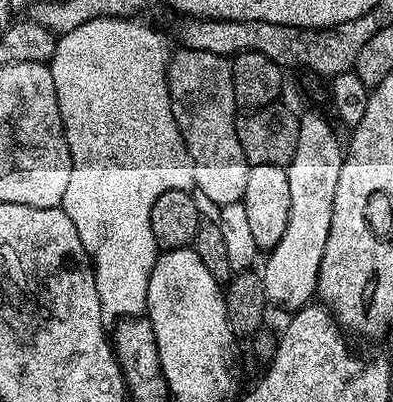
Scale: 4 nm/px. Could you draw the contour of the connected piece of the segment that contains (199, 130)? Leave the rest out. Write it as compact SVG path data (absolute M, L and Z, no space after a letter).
M178 49L170 56L170 63L166 66L166 84L168 85L168 93L170 94L170 104L172 105L172 117L176 117L176 125L180 129L180 133L184 137L184 145L188 149L188 153L192 157L192 169L194 170L194 186L197 194L208 202L215 203L215 208L220 209L224 205L232 205L233 203L242 202L244 197L244 188L248 186L248 173L250 172L250 162L244 157L244 149L240 149L240 137L236 137L236 104L234 101L234 90L232 89L232 69L230 68L231 60L224 55L216 53L208 53L207 51L188 51Z

